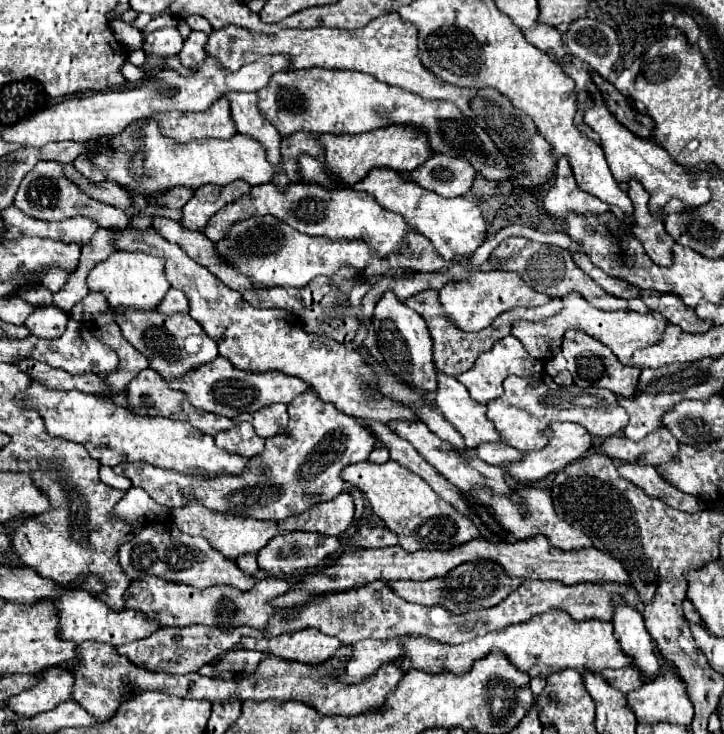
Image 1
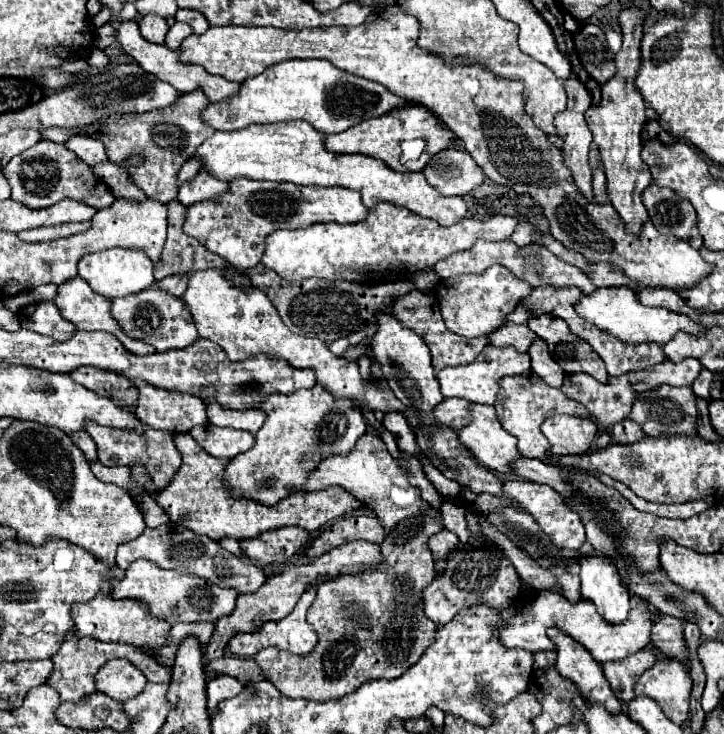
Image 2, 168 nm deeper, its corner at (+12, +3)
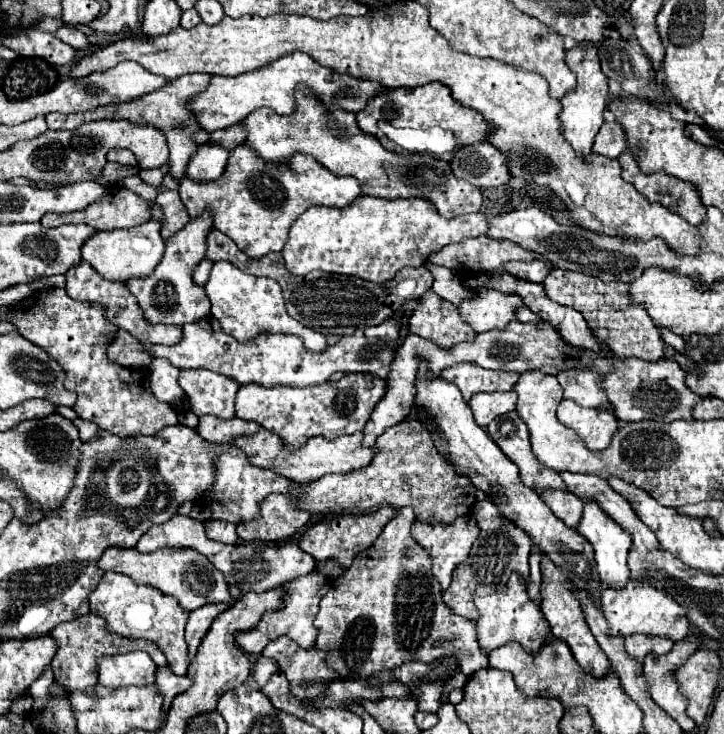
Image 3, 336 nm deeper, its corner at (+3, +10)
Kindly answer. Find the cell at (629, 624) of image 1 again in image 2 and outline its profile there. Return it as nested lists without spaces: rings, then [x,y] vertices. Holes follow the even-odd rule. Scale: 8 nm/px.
[[[586,556],[588,560],[580,560],[582,596],[592,600],[608,622],[624,622],[630,610],[630,594],[616,564],[612,564],[612,560],[604,560],[604,556]]]

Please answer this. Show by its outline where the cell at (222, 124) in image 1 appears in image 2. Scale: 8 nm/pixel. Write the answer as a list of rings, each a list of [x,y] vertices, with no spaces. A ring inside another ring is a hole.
[[[196,90],[196,92],[180,94],[180,100],[176,100],[176,104],[162,110],[152,110],[142,114],[112,114],[88,128],[82,128],[80,132],[68,132],[66,128],[46,128],[40,134],[42,138],[58,144],[64,144],[76,134],[90,134],[102,140],[108,150],[108,158],[114,164],[124,166],[132,174],[136,186],[142,188],[148,198],[166,204],[178,196],[178,172],[182,164],[190,160],[196,154],[196,148],[216,132],[212,126],[202,122],[200,114],[206,106],[208,106],[208,98],[204,96],[204,92]],[[134,152],[144,154],[144,162],[140,166],[126,166],[124,160]]]

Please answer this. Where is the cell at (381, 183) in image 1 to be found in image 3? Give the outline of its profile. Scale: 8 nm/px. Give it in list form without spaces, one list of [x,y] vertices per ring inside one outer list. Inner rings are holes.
[[[297,97],[297,113],[281,117],[271,109],[257,109],[245,121],[247,137],[243,145],[251,147],[265,163],[287,163],[293,155],[311,155],[333,175],[351,175],[359,181],[365,195],[373,197],[419,197],[431,201],[439,215],[453,219],[463,213],[475,213],[481,207],[481,191],[467,181],[457,181],[449,163],[433,155],[397,155],[379,145],[375,137],[361,133],[355,115],[343,109],[325,109],[313,97]]]

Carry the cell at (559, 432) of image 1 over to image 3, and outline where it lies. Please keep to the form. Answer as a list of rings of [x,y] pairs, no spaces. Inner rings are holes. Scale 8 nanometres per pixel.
[[[563,399],[557,409],[559,421],[573,429],[587,449],[599,451],[609,447],[613,433],[617,431],[617,417],[609,409],[585,409],[577,403]]]

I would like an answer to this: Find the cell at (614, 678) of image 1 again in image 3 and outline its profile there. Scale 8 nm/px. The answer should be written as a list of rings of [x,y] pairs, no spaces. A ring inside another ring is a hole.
[[[625,637],[625,651],[639,663],[643,665],[643,659],[649,653],[655,655],[665,655],[673,647],[673,641],[661,639],[661,637]]]

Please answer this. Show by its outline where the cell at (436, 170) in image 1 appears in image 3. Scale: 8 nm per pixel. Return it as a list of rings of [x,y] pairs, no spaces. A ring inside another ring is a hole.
[[[487,141],[459,147],[451,159],[451,171],[457,179],[481,189],[499,187],[511,179],[505,155]]]

